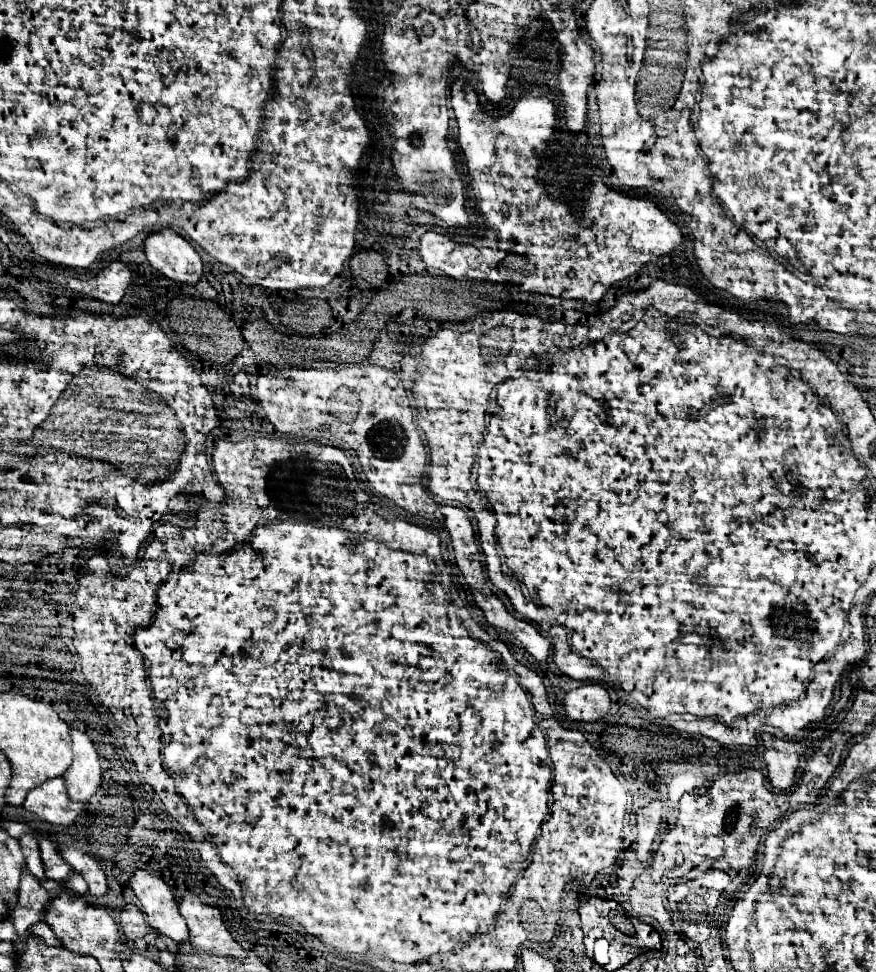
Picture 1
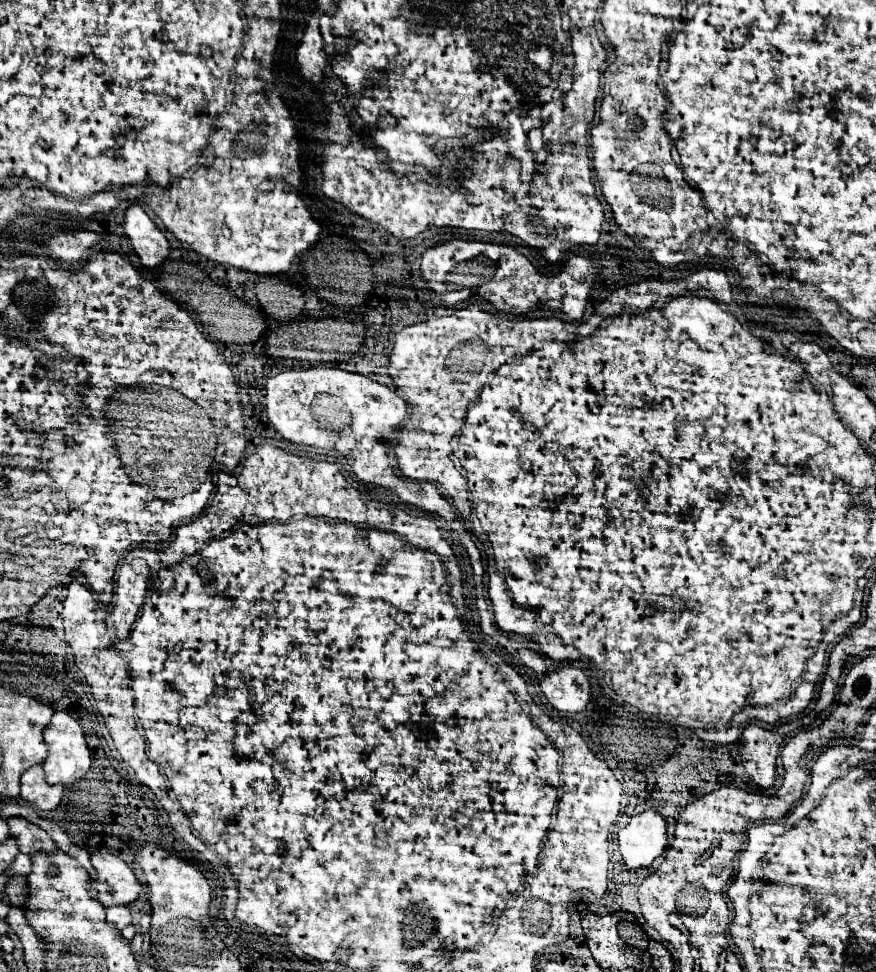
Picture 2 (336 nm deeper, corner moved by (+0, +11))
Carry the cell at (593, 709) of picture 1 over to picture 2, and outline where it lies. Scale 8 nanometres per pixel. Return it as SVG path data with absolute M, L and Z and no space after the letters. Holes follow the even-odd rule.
M565 667L549 673L541 681L541 691L547 701L563 713L577 713L591 701L591 683L581 669Z

